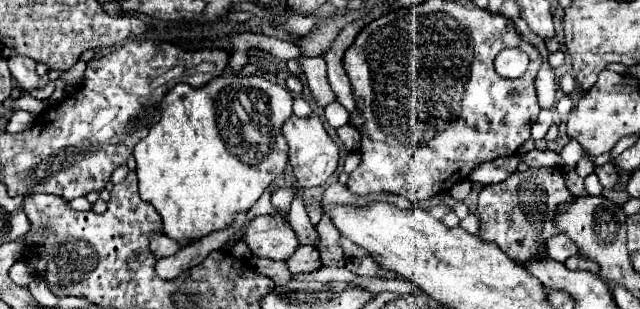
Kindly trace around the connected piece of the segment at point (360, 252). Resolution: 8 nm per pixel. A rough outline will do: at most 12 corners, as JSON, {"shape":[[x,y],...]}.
{"shape":[[340,235],[346,259],[368,257],[368,251],[354,245],[350,239]]}

